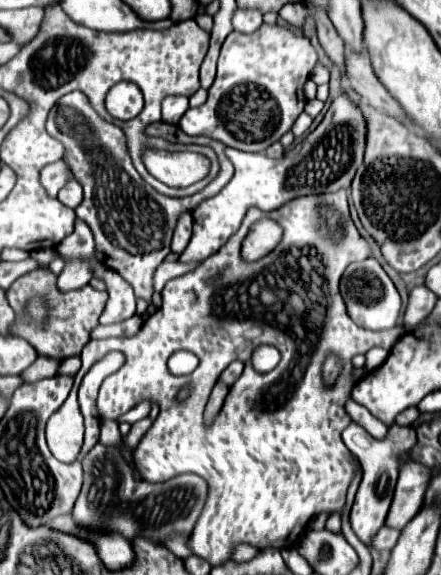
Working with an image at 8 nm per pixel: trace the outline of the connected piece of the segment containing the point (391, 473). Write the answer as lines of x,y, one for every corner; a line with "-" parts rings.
351,422
343,430
343,442
351,450
351,454
359,460
359,464
363,468
363,480
359,484
359,490
355,494
355,502
353,502
353,508
351,508
351,528
365,546
371,546
375,534
385,526
385,518
387,518
391,502
393,502
393,492
395,492
395,484
397,484
397,470
399,470
399,458
405,452
409,452
417,442
415,428
395,424
395,426
389,428
389,434
387,434
385,440
375,440
357,422

